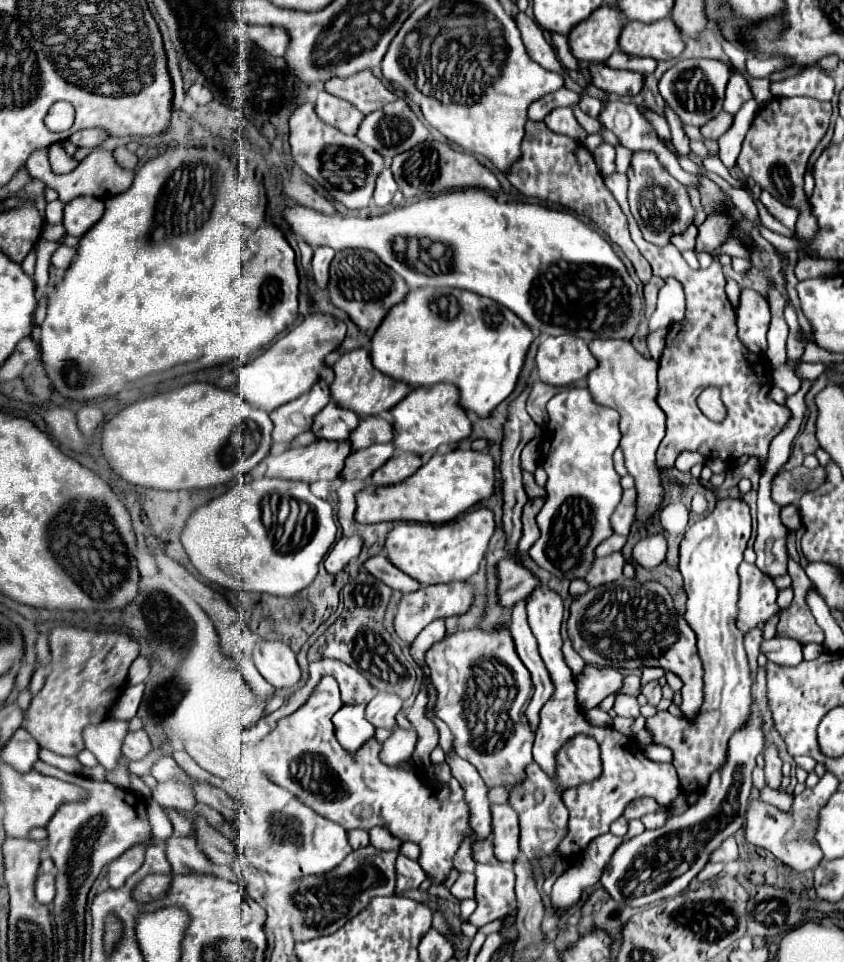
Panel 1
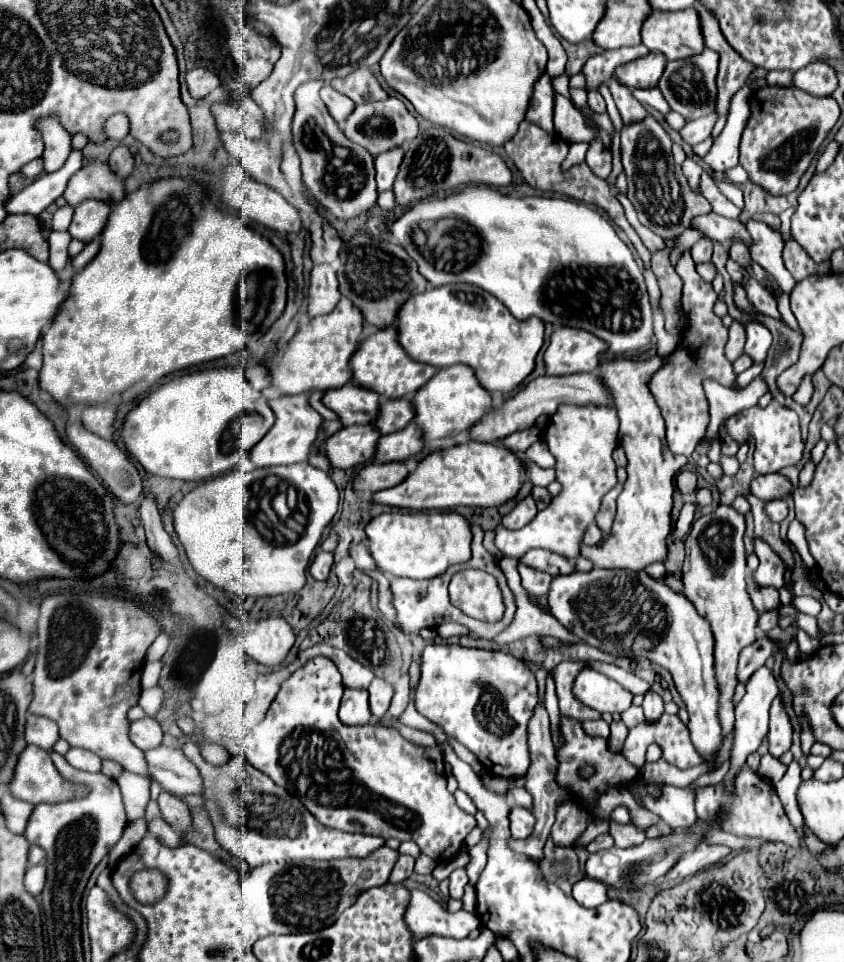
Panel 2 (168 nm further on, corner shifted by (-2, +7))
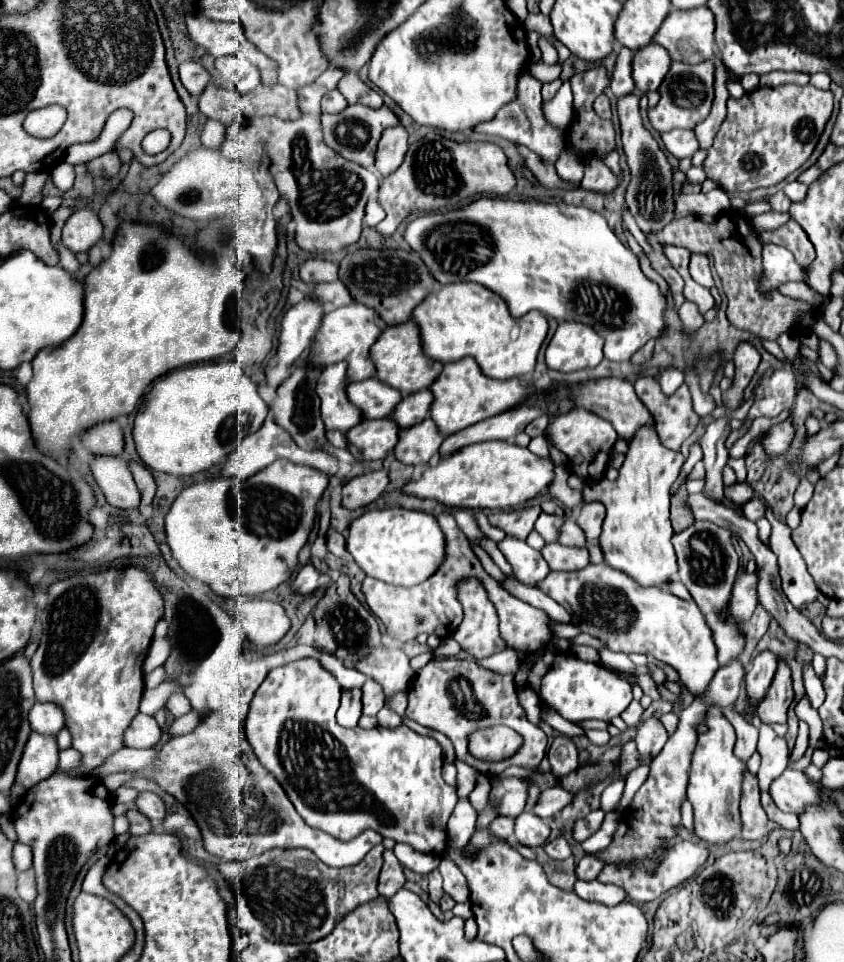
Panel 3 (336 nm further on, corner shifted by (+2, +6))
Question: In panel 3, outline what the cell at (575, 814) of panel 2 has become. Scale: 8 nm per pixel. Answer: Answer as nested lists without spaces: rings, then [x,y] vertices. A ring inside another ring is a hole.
[[[564,834],[562,836],[558,836],[556,840],[550,840],[546,846],[544,846],[544,850],[546,850],[546,854],[550,856],[550,858],[554,858],[554,860],[566,860],[572,852],[570,852],[570,844],[568,844],[568,840],[564,838]]]

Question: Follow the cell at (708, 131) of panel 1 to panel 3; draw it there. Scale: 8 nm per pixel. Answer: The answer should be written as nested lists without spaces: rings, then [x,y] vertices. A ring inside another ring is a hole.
[[[670,130],[662,134],[662,142],[666,150],[680,160],[686,156],[694,156],[694,152],[698,150],[698,140],[694,130]]]

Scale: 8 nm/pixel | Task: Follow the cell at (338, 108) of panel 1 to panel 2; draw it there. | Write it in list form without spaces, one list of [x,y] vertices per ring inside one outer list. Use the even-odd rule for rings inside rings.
[[[324,85],[324,87],[322,87],[320,97],[322,97],[324,105],[328,107],[330,115],[336,119],[336,123],[338,123],[338,125],[344,125],[348,113],[354,111],[354,103],[352,103],[352,99],[340,95],[340,93],[334,91],[330,85]]]

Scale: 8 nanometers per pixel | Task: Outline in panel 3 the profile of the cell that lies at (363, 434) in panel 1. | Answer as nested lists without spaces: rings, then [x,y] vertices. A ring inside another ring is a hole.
[[[428,390],[414,392],[410,396],[404,396],[392,414],[388,416],[398,428],[410,428],[412,424],[424,420],[428,416],[428,404],[432,404],[432,394]]]

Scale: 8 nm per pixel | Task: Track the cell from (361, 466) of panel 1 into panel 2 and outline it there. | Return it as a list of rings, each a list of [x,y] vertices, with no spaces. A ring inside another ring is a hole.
[[[410,423],[402,431],[396,431],[392,435],[382,435],[376,455],[384,463],[406,461],[408,457],[416,457],[422,449],[424,449],[424,439],[420,435],[420,429],[416,427],[416,423]]]

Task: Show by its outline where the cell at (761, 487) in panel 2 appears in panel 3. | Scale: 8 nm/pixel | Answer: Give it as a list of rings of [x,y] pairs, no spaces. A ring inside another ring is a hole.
[[[736,482],[732,486],[728,486],[724,490],[724,496],[732,502],[732,504],[746,504],[748,500],[754,498],[754,488],[748,482]]]

